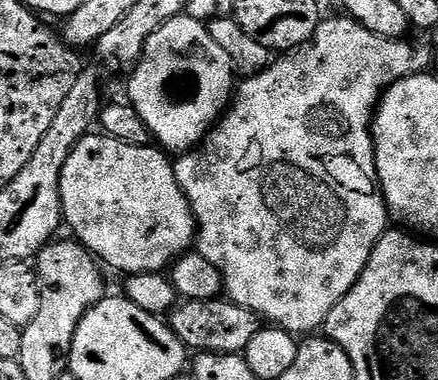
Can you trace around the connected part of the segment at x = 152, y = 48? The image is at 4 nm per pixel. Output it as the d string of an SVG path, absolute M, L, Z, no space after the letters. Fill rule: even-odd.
M186 16L169 20L147 37L143 55L130 71L130 78L126 95L129 104L141 116L152 139L175 156L198 147L208 129L226 111L237 89L229 52L213 41L204 23Z

